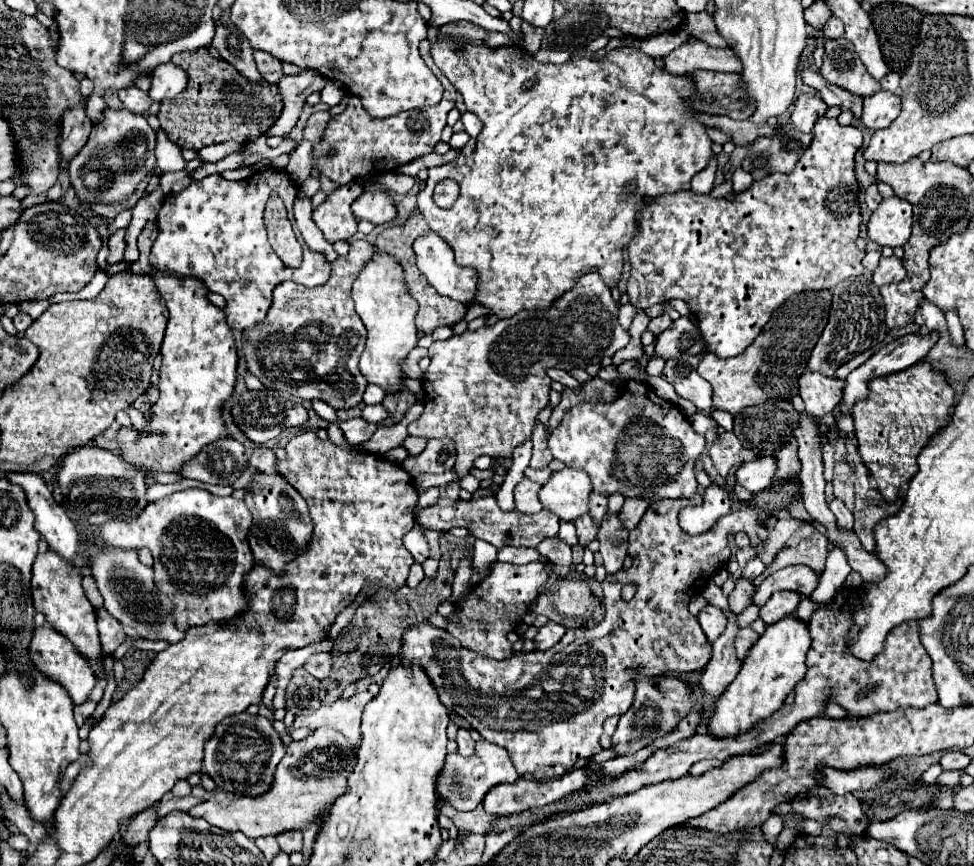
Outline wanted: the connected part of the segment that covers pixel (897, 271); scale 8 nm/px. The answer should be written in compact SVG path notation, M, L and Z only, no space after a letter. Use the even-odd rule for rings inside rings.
M892 255L892 257L880 259L880 265L876 267L872 281L874 281L876 287L882 287L882 285L888 285L888 283L898 283L904 275L906 275L906 269L904 269L902 259Z

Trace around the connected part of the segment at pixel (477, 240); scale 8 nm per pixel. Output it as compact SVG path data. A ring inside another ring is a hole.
M440 37L440 41L432 45L432 57L434 57L434 63L438 65L438 69L462 93L466 109L476 113L482 119L484 127L476 139L476 151L472 155L468 155L468 157L460 155L446 165L428 169L430 177L426 181L426 187L418 193L418 209L422 211L422 217L426 219L428 227L432 231L440 233L440 237L444 237L450 243L450 247L456 253L456 263L464 265L464 267L472 267L478 273L480 285L478 285L478 293L476 293L476 303L490 309L498 319L514 317L520 311L536 311L536 309L550 307L558 297L562 297L568 289L572 289L582 275L586 275L590 271L600 273L602 279L610 287L616 285L620 281L620 273L622 273L624 247L636 235L636 213L640 213L640 209L644 209L644 205L652 203L660 195L688 191L690 179L706 167L706 163L712 155L712 139L706 133L707 125L692 118L694 109L684 105L684 99L690 97L690 93L694 93L692 81L688 81L688 77L684 77L684 75L672 75L666 69L660 69L652 57L640 53L634 47L620 47L620 51L610 51L602 61L592 61L590 55L574 55L570 61L566 61L562 65L552 65L552 63L538 63L536 59L532 59L532 55L526 49L516 47L516 45L490 49L484 45L476 47L476 45L470 45L464 41ZM456 45L460 45L464 49L462 55L454 51ZM526 81L534 81L534 85L530 89L526 89L524 87ZM442 179L454 179L460 185L460 197L450 209L440 209L432 201L434 185Z

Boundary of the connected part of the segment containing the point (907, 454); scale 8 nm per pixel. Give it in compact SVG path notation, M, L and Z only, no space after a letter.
M924 361L912 365L896 375L872 379L868 387L870 387L868 397L864 401L858 401L852 411L854 431L856 431L856 439L858 439L858 453L864 461L864 465L868 467L870 475L874 477L882 497L888 503L894 503L898 499L900 487L916 475L916 471L918 471L916 457L924 449L924 443L928 443L930 437L934 433L938 433L940 427L950 421L950 409L954 407L954 391L944 381L944 375L940 371L934 371L932 365L928 365Z

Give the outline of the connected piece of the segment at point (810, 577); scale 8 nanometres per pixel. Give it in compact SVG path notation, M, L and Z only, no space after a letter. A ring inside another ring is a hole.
M808 565L784 567L762 581L762 585L754 593L754 605L762 607L768 601L768 597L772 597L772 593L784 591L784 589L796 591L796 593L808 597L816 589L818 581L820 581L820 573L810 569Z

